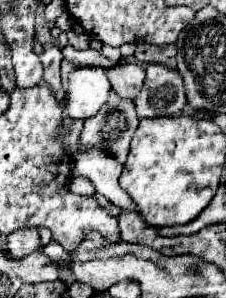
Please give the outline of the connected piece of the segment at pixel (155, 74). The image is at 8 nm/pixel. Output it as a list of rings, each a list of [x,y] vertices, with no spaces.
[[[148,64],[144,86],[134,102],[138,118],[174,116],[186,104],[184,82],[176,70],[168,70],[160,64]]]

